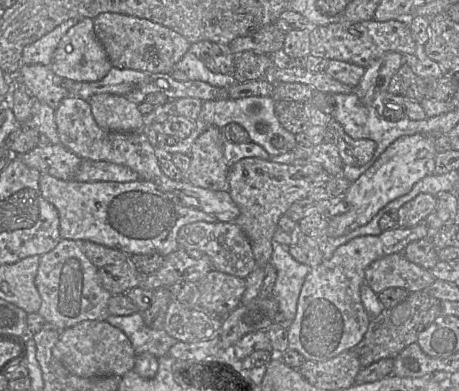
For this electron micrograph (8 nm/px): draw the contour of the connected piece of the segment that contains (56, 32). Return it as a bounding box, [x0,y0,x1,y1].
[21,18,79,66]

